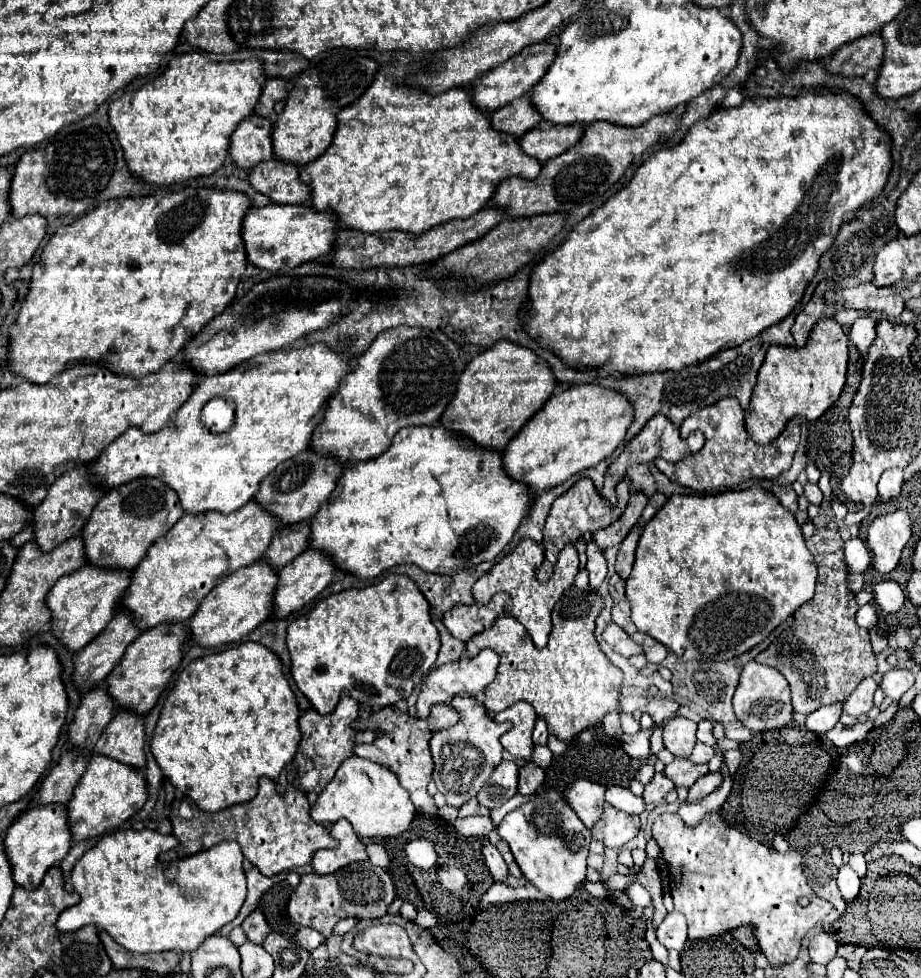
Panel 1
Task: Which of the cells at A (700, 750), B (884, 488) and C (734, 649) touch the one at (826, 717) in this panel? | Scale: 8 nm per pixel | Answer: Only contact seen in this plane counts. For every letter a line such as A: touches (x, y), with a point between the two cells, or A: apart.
A: apart
B: apart
C: apart

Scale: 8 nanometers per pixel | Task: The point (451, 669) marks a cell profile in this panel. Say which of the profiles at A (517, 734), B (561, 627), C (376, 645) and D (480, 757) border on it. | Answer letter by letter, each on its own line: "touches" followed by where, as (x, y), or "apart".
A: apart
B: touches (497, 667)
C: touches (425, 677)
D: touches (465, 695)

